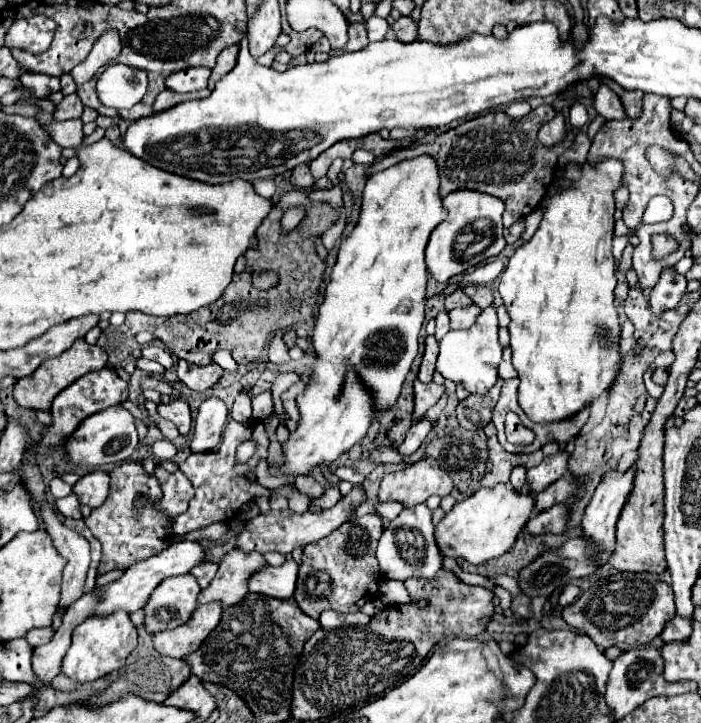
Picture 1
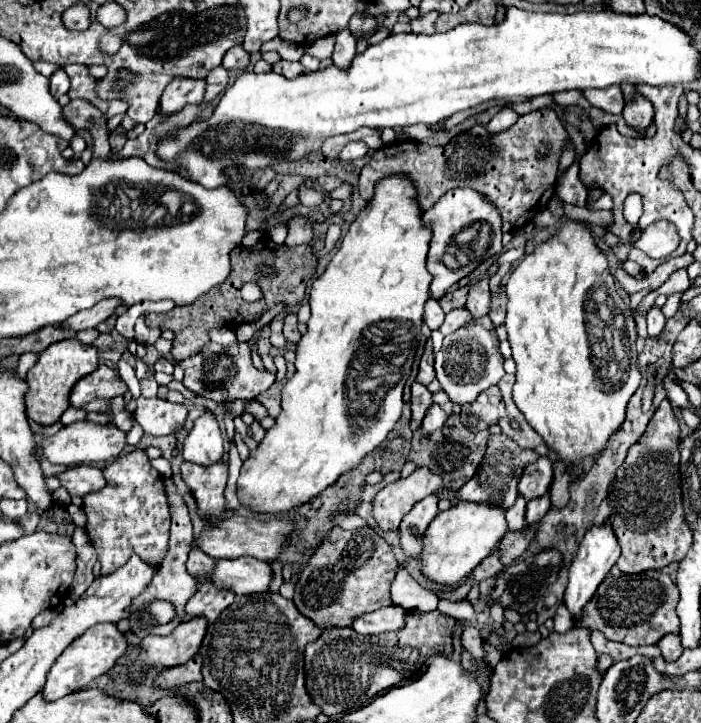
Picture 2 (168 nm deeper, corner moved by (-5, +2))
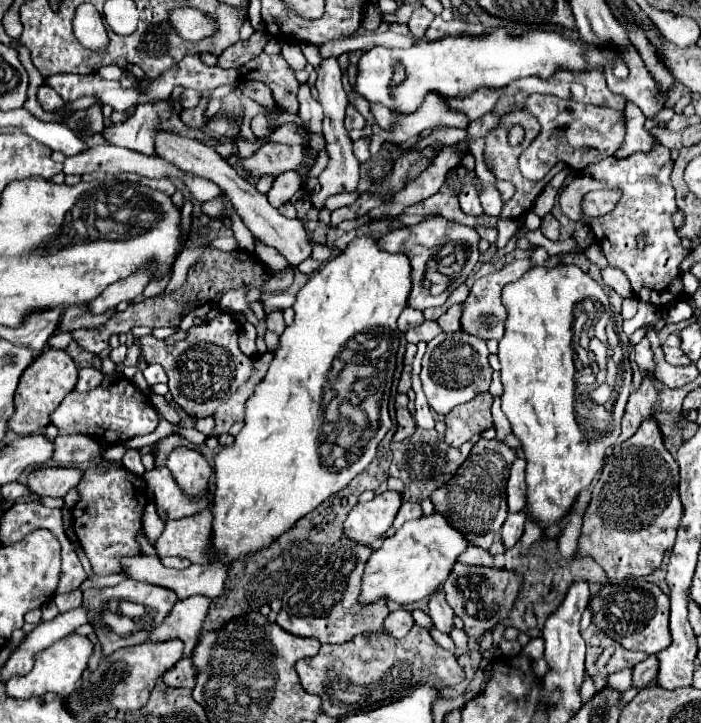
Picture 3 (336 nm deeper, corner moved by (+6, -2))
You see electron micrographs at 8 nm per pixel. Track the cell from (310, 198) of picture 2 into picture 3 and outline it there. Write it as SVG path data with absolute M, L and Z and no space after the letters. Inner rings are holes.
M343 192L329 197L325 202L325 208L333 212L341 207L350 206L359 197L360 192Z

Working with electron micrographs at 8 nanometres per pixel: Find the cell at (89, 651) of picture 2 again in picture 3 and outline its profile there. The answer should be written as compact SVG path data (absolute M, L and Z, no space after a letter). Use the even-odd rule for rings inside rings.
M83 635L65 637L65 641L57 641L57 645L51 645L49 649L45 649L45 653L37 653L37 661L27 675L23 677L17 675L5 681L5 693L13 699L29 699L33 695L45 695L45 693L67 697L81 679L81 673L85 671L91 653L93 653L93 643L87 637Z

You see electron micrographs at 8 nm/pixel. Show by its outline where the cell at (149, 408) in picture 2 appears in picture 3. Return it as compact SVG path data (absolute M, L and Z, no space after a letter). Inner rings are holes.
M121 379L107 387L99 385L87 393L71 391L57 411L53 411L51 423L59 429L59 435L87 435L97 439L101 445L113 445L125 443L135 435L147 435L155 431L159 415L141 389L137 389L131 381Z

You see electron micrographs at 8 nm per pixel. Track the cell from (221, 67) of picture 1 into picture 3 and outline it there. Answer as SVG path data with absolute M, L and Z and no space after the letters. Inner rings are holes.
M255 31L249 39L245 41L237 41L235 45L231 45L229 49L225 49L221 55L219 55L219 67L221 69L237 69L241 65L245 65L247 61L251 61L253 57L257 57L265 43L269 41L269 33L265 31Z

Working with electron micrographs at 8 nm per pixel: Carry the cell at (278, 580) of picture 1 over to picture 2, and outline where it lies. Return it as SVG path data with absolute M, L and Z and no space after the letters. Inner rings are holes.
M254 557L222 559L216 563L210 581L222 589L232 589L236 595L250 595L268 591L274 581L274 571L268 561Z

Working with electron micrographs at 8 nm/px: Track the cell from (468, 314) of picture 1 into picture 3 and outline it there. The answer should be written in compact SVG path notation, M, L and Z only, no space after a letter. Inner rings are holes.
M423 321L421 325L417 325L417 327L413 327L413 329L409 329L407 333L405 333L405 339L409 341L409 343L419 343L419 341L425 341L425 343L429 343L435 335L439 335L441 333L441 329L439 329L439 325L435 323L435 321Z

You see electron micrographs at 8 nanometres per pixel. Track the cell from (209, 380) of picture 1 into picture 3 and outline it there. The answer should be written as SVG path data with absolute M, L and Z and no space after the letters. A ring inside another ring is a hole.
M221 311L213 321L191 327L187 337L167 345L165 341L147 335L141 337L141 353L145 361L159 363L169 377L169 391L173 401L191 417L209 417L219 405L223 405L239 385L243 385L251 375L251 359L241 353L237 345L239 323L233 315Z

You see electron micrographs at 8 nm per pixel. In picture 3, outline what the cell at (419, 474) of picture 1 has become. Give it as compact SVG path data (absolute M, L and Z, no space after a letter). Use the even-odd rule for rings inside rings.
M385 491L367 503L357 503L343 523L343 537L369 547L391 527L399 507L401 495L395 491Z

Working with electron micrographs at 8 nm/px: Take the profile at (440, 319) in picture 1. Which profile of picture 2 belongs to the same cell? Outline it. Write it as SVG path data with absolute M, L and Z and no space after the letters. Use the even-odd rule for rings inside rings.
M428 299L426 307L424 307L424 323L430 329L438 329L444 323L444 317L446 317L446 313L440 309L438 301L436 299Z

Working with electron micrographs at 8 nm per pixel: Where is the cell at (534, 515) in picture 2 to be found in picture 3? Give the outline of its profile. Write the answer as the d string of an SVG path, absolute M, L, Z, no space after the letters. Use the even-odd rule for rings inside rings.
M513 513L507 517L507 521L503 523L503 529L501 529L501 543L505 545L505 549L513 547L521 539L525 521L527 521L525 513Z

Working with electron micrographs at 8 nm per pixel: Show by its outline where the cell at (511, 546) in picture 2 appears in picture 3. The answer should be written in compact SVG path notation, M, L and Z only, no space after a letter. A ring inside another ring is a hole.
M479 547L465 549L465 553L461 553L461 557L457 557L457 561L463 565L477 565L477 567L491 567L493 565L493 557L489 555L489 551L479 549Z

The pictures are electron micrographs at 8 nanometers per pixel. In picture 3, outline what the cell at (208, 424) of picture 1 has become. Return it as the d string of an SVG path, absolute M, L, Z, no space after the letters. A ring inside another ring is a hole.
M175 449L167 459L167 467L187 497L209 497L209 479L213 469L197 449Z

